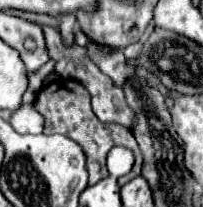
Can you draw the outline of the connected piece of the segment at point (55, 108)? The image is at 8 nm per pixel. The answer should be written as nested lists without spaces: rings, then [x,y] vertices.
[[[55,79],[49,83],[49,87],[43,87],[35,99],[35,105],[37,113],[43,117],[45,121],[45,129],[43,133],[51,135],[51,133],[61,133],[69,139],[73,139],[77,145],[83,147],[85,151],[85,157],[87,157],[87,173],[89,173],[89,185],[95,185],[97,181],[105,179],[109,173],[107,173],[107,167],[105,167],[105,157],[109,153],[111,147],[115,145],[123,145],[123,147],[129,147],[133,153],[135,153],[135,165],[133,165],[133,171],[125,177],[119,177],[117,183],[119,187],[123,187],[125,183],[129,183],[131,179],[139,177],[141,175],[141,165],[143,165],[143,159],[141,159],[141,153],[139,153],[139,145],[133,137],[133,133],[129,129],[123,129],[121,125],[105,125],[101,123],[95,113],[91,111],[91,95],[87,93],[87,89],[75,81],[75,79]]]

